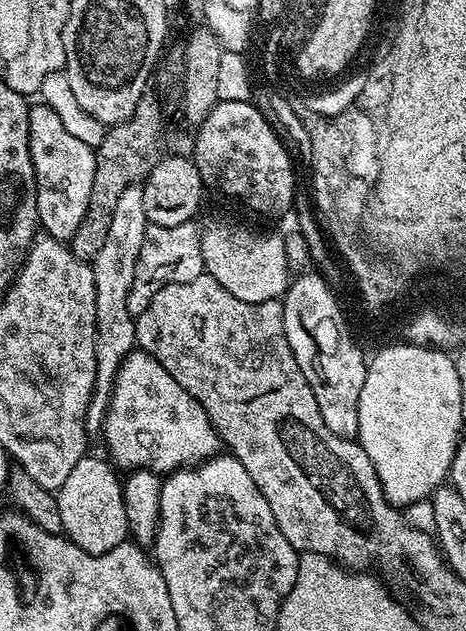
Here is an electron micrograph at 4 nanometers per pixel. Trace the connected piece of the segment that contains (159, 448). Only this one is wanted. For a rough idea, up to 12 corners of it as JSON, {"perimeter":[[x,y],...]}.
{"perimeter":[[149,353],[119,367],[110,462],[170,473],[221,451],[201,404]]}

